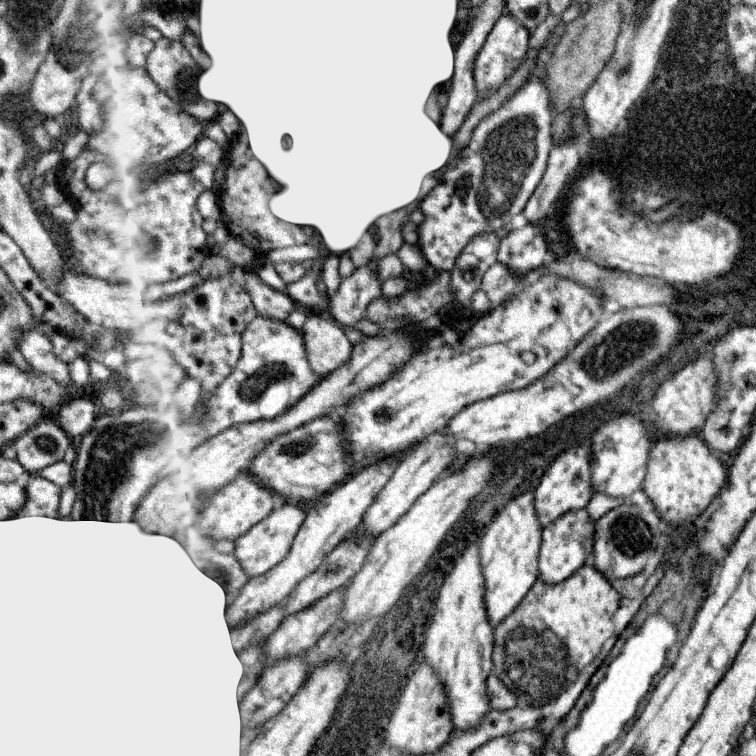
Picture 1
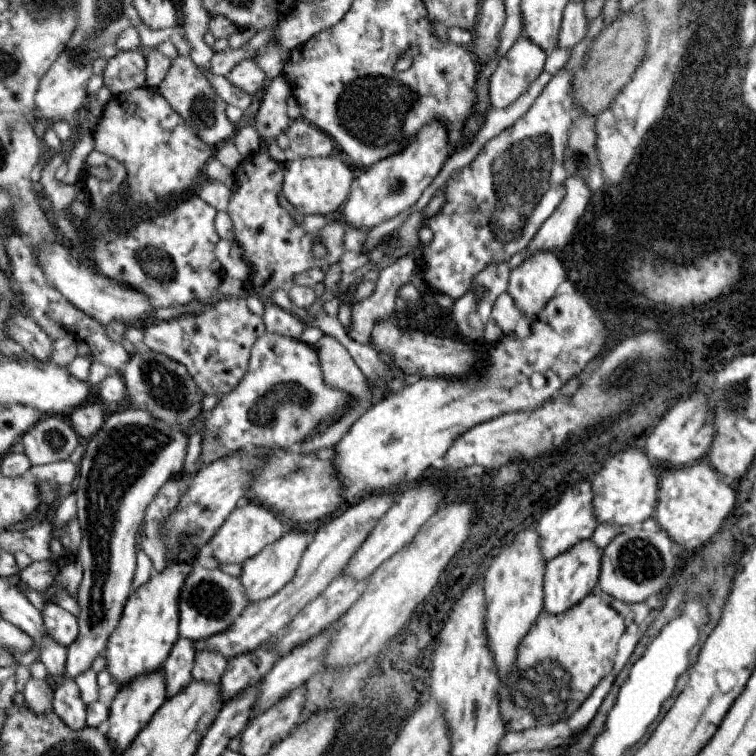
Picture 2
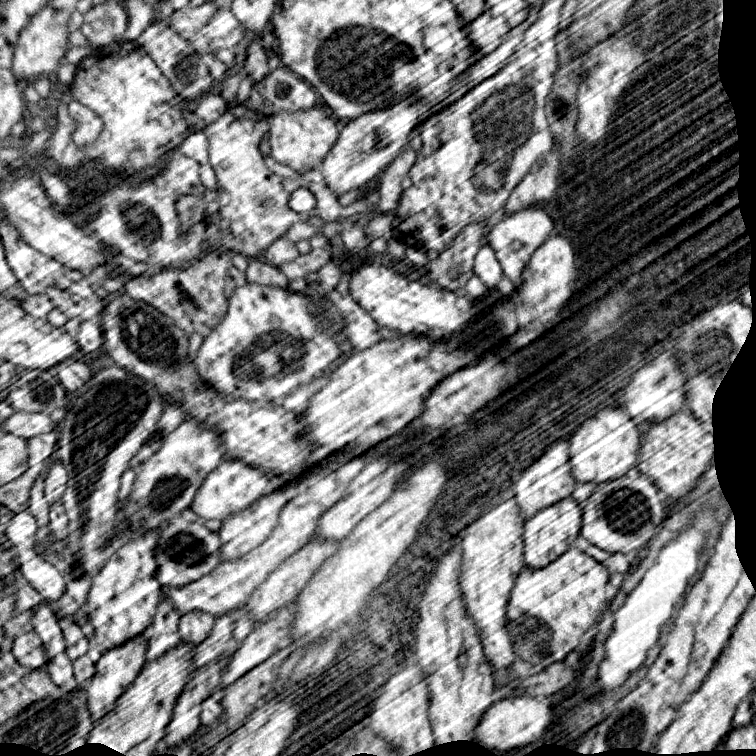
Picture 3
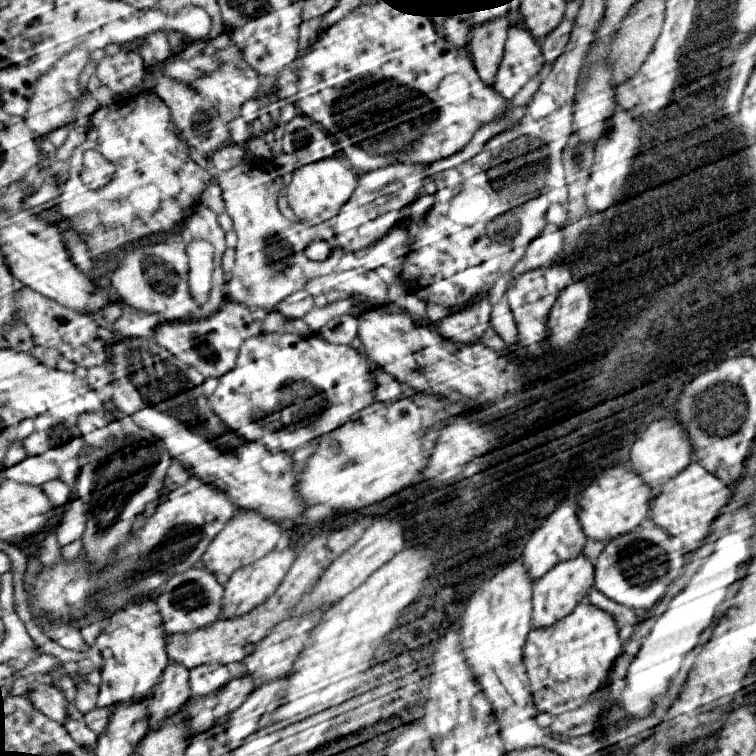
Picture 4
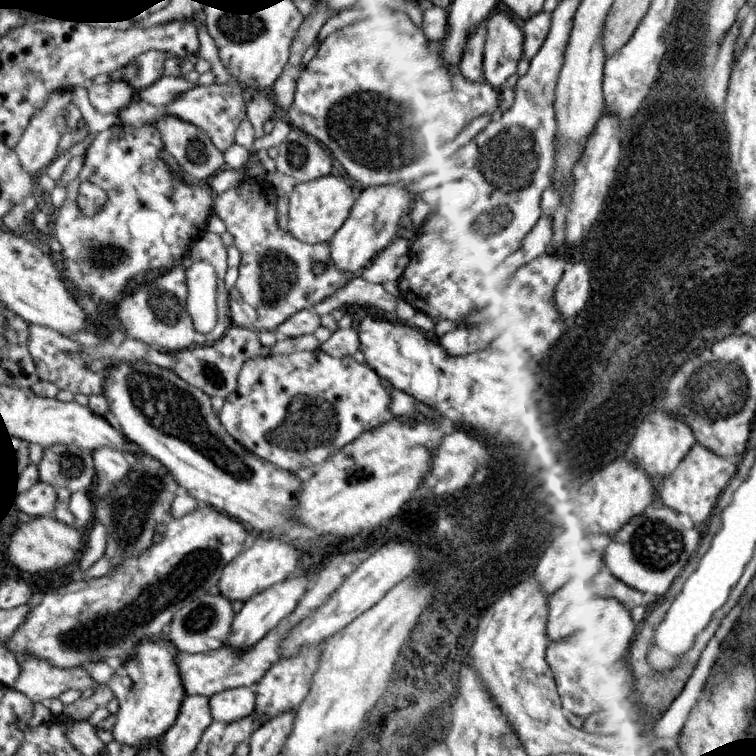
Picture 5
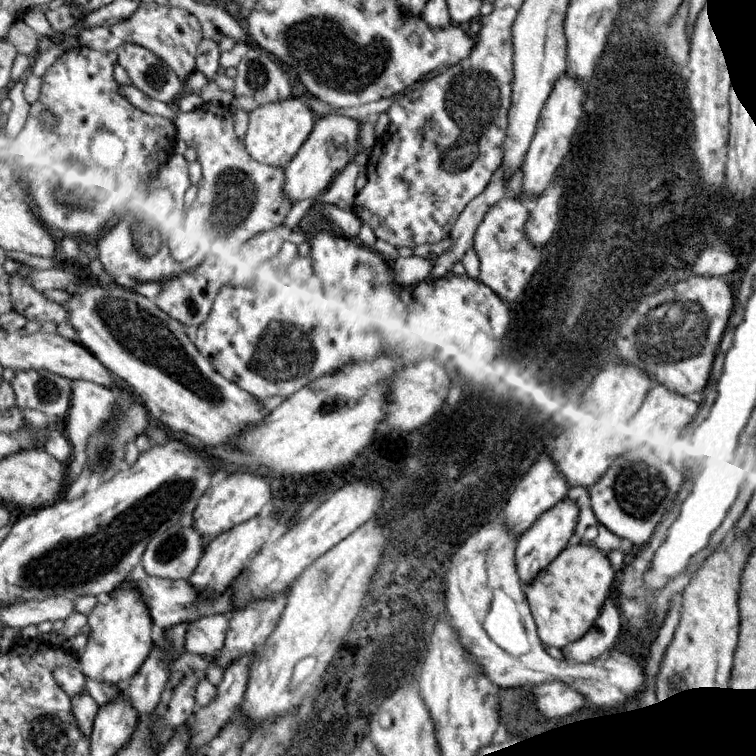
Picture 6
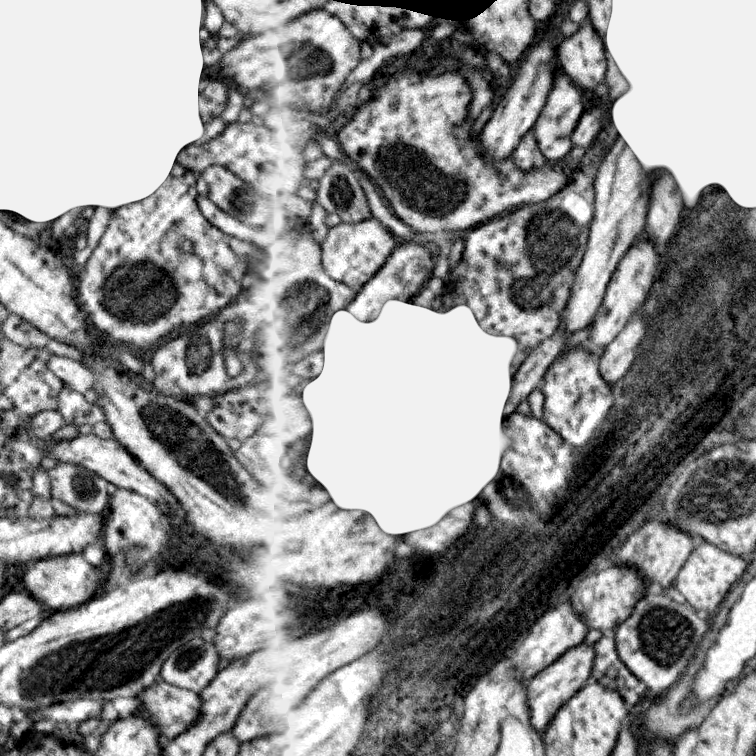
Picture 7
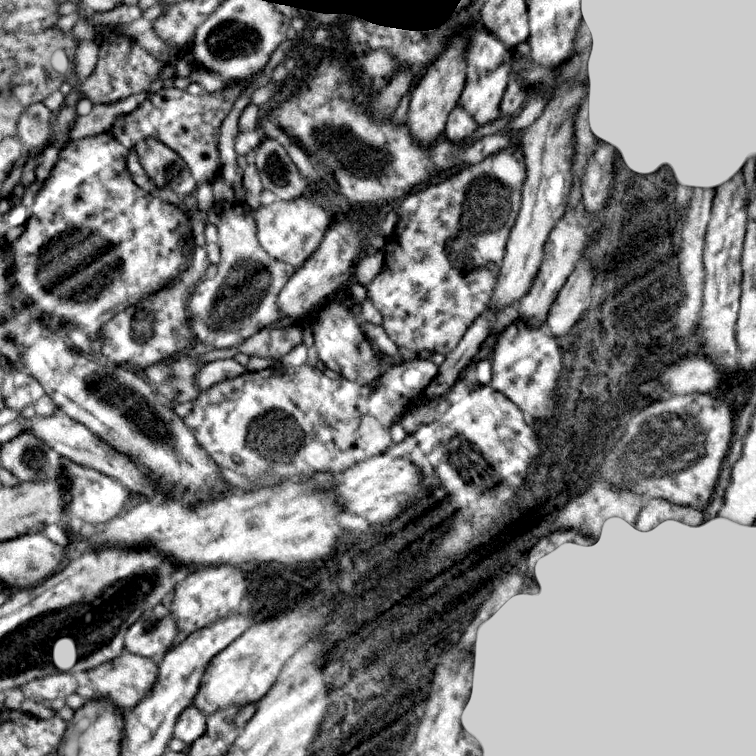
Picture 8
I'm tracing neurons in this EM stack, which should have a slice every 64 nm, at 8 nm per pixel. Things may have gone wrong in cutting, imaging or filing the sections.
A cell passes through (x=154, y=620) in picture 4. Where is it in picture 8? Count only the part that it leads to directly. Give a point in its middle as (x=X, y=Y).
(x=92, y=749)

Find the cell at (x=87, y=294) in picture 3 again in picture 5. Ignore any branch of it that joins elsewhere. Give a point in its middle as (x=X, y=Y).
(x=58, y=361)

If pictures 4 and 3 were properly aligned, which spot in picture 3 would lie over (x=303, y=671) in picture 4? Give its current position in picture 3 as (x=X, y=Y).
(x=289, y=622)

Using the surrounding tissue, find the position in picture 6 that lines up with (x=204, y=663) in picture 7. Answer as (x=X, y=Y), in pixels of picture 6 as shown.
(x=182, y=550)

